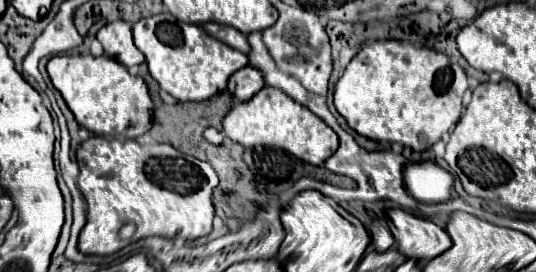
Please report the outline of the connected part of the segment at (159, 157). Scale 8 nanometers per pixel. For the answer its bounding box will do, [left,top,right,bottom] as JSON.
[76,136,218,256]

